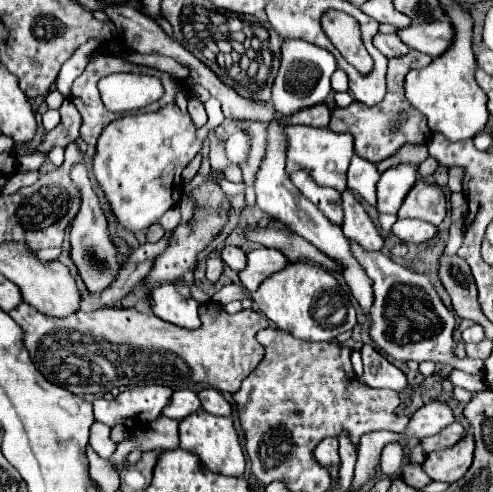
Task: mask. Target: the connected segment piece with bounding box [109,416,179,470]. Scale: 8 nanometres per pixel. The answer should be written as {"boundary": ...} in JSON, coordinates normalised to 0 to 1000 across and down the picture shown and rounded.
{"boundary":[[[323,846],[314,854],[314,862],[298,866],[294,874],[274,874],[266,890],[249,894],[237,915],[229,919],[229,927],[221,931],[221,939],[233,951],[249,951],[258,923],[274,911],[290,911],[290,915],[335,915],[335,911],[359,911],[363,907],[363,886],[359,886],[359,854],[347,854],[339,846]]]}

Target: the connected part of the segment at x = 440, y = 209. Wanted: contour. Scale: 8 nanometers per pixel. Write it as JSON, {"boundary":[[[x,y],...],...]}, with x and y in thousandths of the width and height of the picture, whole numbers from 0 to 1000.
{"boundary":[[[846,370],[826,394],[809,443],[850,443],[890,459],[907,435],[903,390],[886,374]]]}

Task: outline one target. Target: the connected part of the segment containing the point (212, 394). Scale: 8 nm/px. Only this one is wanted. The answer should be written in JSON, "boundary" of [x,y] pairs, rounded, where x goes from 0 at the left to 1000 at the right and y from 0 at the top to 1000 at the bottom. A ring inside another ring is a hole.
{"boundary":[[[432,789],[408,793],[404,813],[412,821],[412,833],[432,846],[465,846],[469,841],[469,821],[452,809],[452,801],[444,793],[432,793]]]}

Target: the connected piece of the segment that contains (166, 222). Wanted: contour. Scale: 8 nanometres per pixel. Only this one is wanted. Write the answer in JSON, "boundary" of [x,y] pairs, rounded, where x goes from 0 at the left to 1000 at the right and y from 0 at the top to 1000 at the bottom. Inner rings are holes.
{"boundary":[[[363,419],[343,423],[343,431],[335,431],[335,439],[327,439],[327,447],[323,447],[323,455],[327,455],[339,472],[343,472],[343,467],[351,467],[351,463],[359,463],[359,459],[363,459],[363,451],[367,451]]]}

